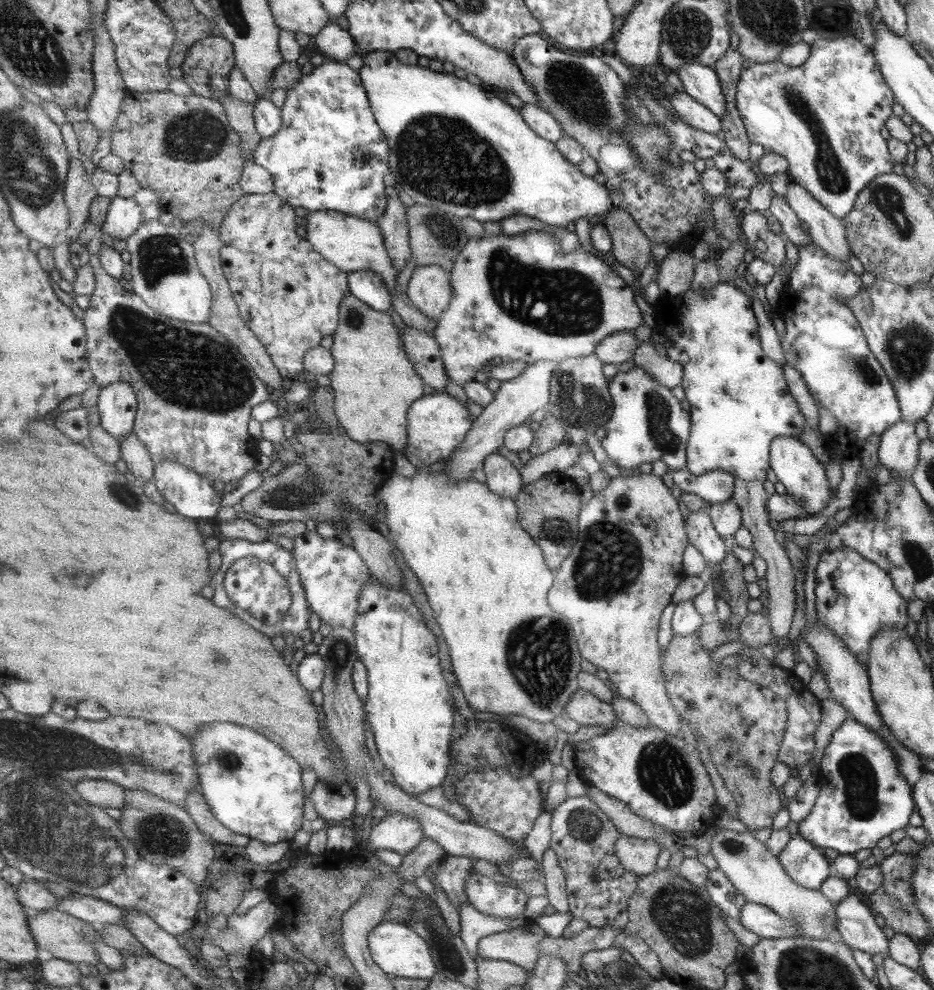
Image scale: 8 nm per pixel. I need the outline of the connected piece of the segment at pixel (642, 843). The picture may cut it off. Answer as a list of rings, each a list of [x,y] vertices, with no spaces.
[[[621,835],[621,842],[617,842],[616,857],[625,862],[625,870],[633,870],[632,873],[639,878],[656,869],[659,850],[653,839]]]

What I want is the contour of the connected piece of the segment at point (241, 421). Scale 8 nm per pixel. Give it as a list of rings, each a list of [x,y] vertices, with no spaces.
[[[89,218],[83,230],[80,232],[80,244],[82,244],[86,250],[90,253],[89,262],[94,270],[96,276],[96,289],[91,295],[89,308],[84,311],[84,325],[86,326],[86,334],[88,337],[88,359],[92,371],[96,378],[96,384],[101,388],[107,388],[116,382],[128,382],[133,390],[136,391],[138,398],[138,407],[136,414],[136,428],[134,433],[141,439],[141,442],[148,447],[148,451],[152,454],[152,459],[159,464],[160,462],[177,462],[183,466],[189,467],[191,470],[197,471],[197,474],[204,475],[205,478],[212,480],[221,480],[224,483],[241,480],[247,472],[251,472],[255,466],[257,466],[257,460],[259,460],[259,454],[257,450],[257,442],[249,436],[249,420],[252,418],[253,408],[255,405],[263,404],[268,400],[274,400],[275,395],[271,392],[271,389],[261,380],[253,370],[253,366],[245,358],[245,355],[239,350],[236,343],[233,343],[231,339],[223,336],[217,330],[213,330],[210,324],[183,322],[178,321],[175,318],[169,318],[156,310],[153,310],[144,302],[144,299],[140,295],[133,291],[126,291],[121,285],[121,280],[110,275],[104,268],[101,262],[101,251],[103,250],[103,232],[104,229],[96,224],[93,224]]]

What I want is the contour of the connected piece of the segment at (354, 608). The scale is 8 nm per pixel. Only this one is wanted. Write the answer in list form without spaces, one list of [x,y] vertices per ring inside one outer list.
[[[306,531],[293,541],[292,553],[296,556],[310,609],[332,628],[341,627],[353,631],[360,608],[360,596],[373,576],[364,558],[355,547],[346,546],[335,538],[325,540],[317,532]]]

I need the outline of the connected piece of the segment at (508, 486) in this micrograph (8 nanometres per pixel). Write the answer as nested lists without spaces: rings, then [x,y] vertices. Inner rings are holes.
[[[498,453],[488,454],[484,458],[482,470],[485,474],[485,486],[493,494],[503,498],[515,499],[521,490],[521,476],[517,470],[511,470],[509,460]]]

